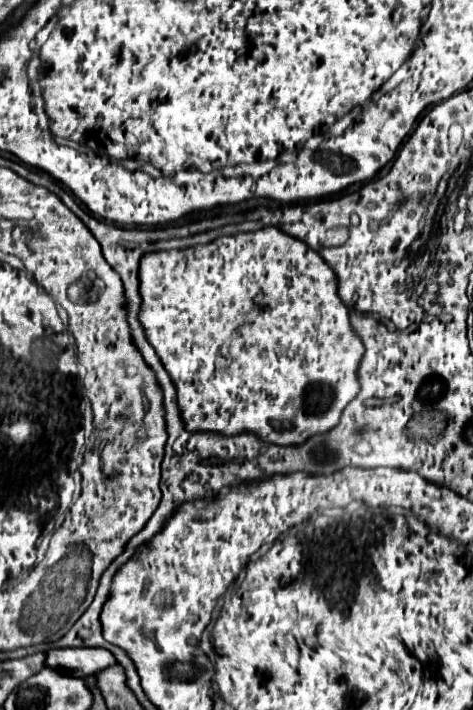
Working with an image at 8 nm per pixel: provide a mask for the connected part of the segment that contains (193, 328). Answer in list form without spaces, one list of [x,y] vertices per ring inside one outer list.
[[[264,227],[260,231],[240,233],[234,237],[220,237],[214,243],[198,245],[190,249],[144,255],[140,261],[140,295],[144,301],[140,321],[146,329],[148,341],[156,349],[160,361],[164,363],[166,371],[170,373],[176,385],[178,407],[182,411],[182,419],[188,431],[218,431],[222,435],[252,431],[252,433],[258,433],[258,437],[262,437],[266,443],[298,445],[298,443],[304,443],[310,435],[332,429],[338,423],[342,409],[360,391],[356,369],[364,353],[364,345],[350,327],[348,307],[344,307],[336,295],[336,275],[320,259],[316,251],[312,251],[306,243],[282,233],[276,227]]]

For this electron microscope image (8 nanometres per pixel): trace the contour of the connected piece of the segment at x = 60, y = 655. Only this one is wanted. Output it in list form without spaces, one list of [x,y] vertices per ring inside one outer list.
[[[86,647],[86,649],[50,649],[46,657],[46,665],[66,671],[74,677],[96,675],[106,667],[116,665],[114,655],[102,647]]]

